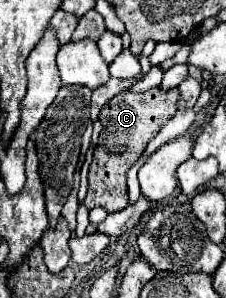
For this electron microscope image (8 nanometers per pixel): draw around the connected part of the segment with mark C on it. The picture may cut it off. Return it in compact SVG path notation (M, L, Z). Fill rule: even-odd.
M153 87L145 93L121 91L119 95L115 95L105 103L99 115L103 129L99 133L99 141L93 151L93 163L89 169L89 191L83 201L85 207L89 209L103 207L105 211L115 213L129 205L127 171L141 157L147 143L159 133L165 121L175 115L179 99L181 93L177 87L169 91L163 91L161 87Z

